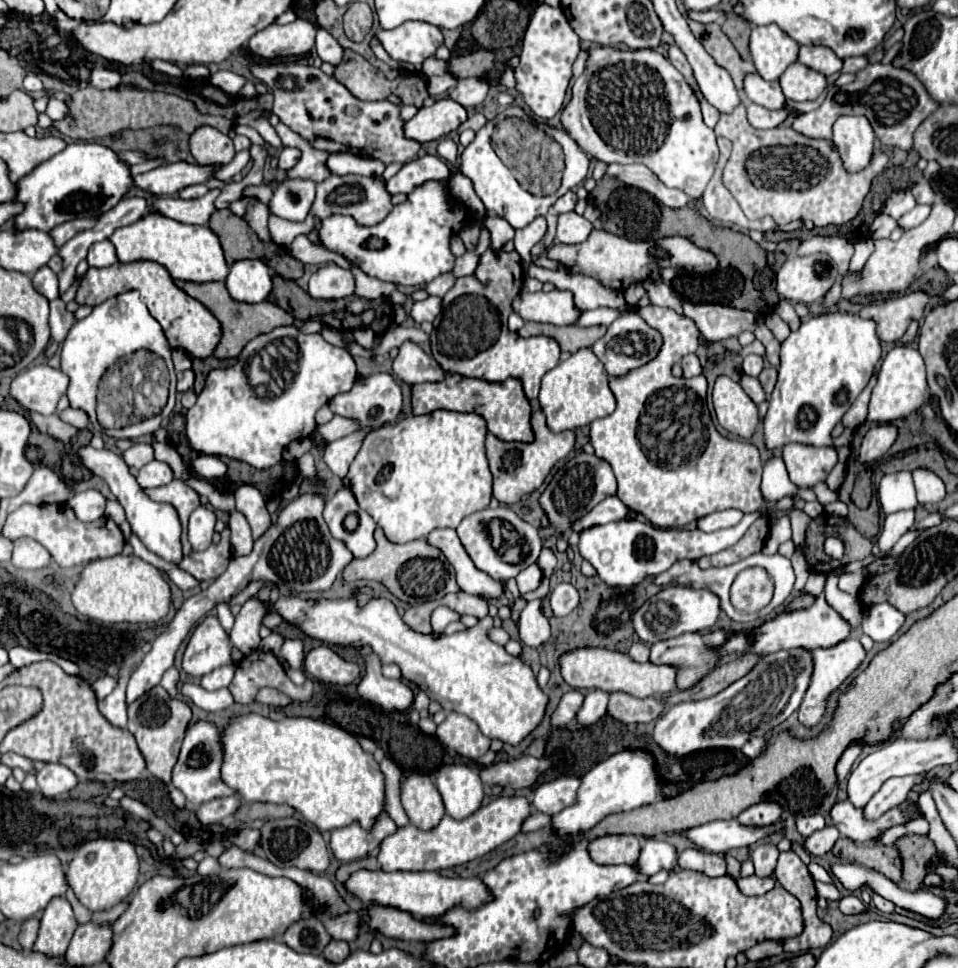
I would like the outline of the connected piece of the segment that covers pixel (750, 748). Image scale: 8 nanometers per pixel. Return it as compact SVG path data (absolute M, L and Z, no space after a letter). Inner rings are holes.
M752 737L752 739L742 747L742 753L748 755L750 759L756 759L764 749L766 749L766 739L762 739L762 737Z

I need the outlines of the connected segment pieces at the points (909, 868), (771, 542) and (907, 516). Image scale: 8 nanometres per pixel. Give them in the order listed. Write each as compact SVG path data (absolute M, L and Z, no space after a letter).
M902 835L896 841L896 849L902 855L902 881L898 883L902 889L918 891L926 889L922 885L924 875L930 871L926 861L932 855L940 855L928 835Z
M783 515L777 518L776 524L770 529L768 541L766 545L762 547L762 551L766 555L772 555L778 551L778 545L792 539L792 531L790 531L790 517Z
M898 511L886 517L882 525L882 533L878 537L878 547L882 553L894 547L894 543L910 529L914 527L914 511Z

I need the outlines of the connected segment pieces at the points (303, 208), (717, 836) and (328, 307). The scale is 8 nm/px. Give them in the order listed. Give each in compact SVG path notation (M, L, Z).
M286 179L274 189L270 211L288 221L304 221L316 193L314 181Z
M730 819L730 821L710 821L706 825L686 829L680 835L706 853L726 853L730 849L748 847L766 835L778 833L780 829L782 821L770 827L756 829L756 827L744 827L736 819Z
M272 273L272 275L274 275L272 277L272 283L274 283L272 297L294 319L308 321L308 319L314 319L314 317L320 317L320 315L326 315L332 311L342 311L346 307L346 303L342 299L334 299L334 301L310 299L310 295L304 289L300 289L294 281L282 279L276 273Z

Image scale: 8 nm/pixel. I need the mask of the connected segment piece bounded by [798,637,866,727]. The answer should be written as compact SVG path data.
M850 637L842 643L838 643L836 647L830 647L830 649L816 649L812 651L814 659L814 671L812 671L812 679L810 679L810 687L806 689L804 693L804 699L802 699L802 705L798 709L798 721L804 725L804 727L814 727L820 723L820 719L824 717L826 713L826 703L828 703L828 697L834 689L838 689L842 685L842 681L854 671L858 669L858 665L864 661L866 657L866 651L864 647L860 645L858 639Z

